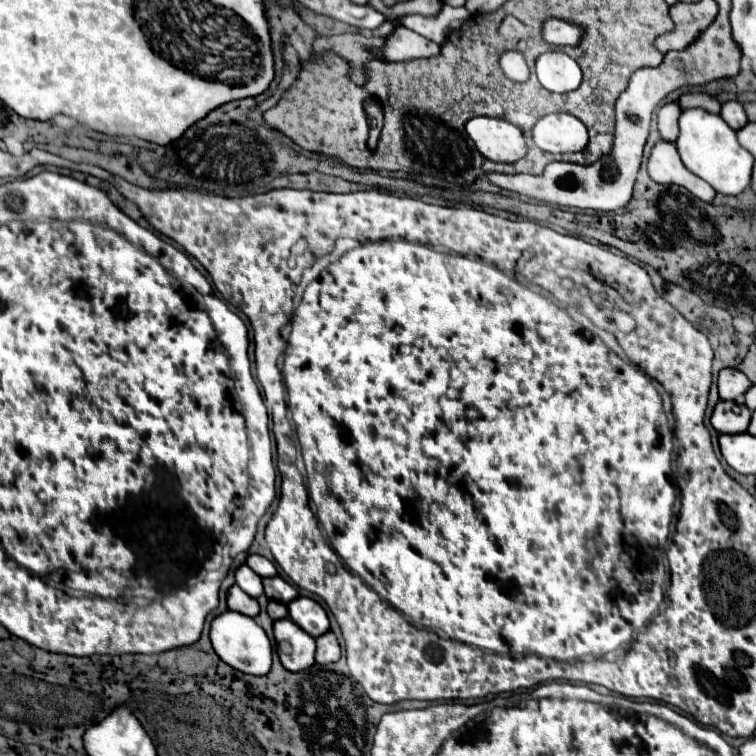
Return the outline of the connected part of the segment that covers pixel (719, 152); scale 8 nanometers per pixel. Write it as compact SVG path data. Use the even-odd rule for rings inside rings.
M699 108L683 110L679 116L679 138L675 146L685 168L711 184L719 194L737 196L749 186L753 156L739 146L735 132L717 114L709 114Z

